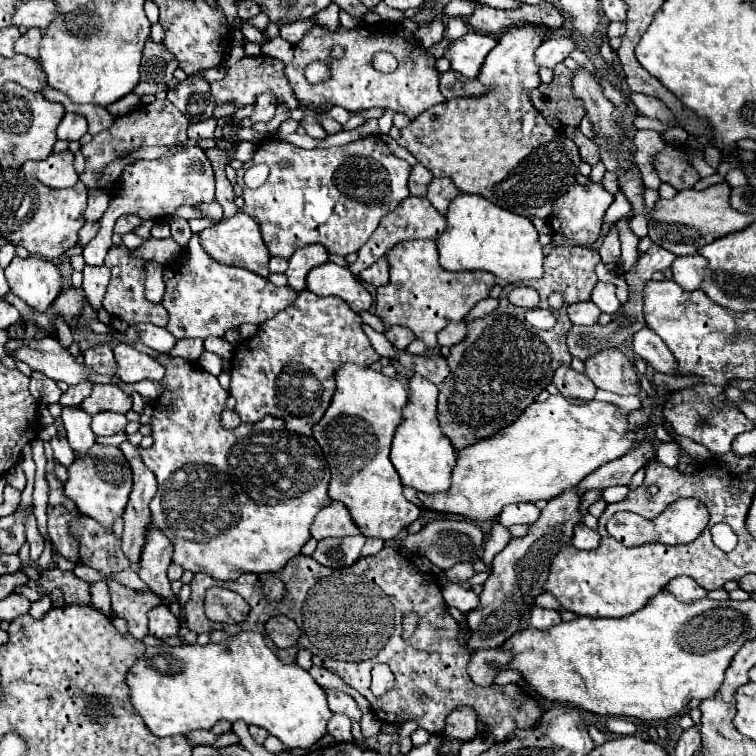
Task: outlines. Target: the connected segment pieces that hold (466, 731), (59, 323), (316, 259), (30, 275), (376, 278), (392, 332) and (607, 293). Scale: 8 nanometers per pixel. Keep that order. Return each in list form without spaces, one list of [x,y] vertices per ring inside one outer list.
[[[462,707],[458,711],[452,711],[446,719],[444,735],[458,741],[472,741],[478,735],[476,727],[476,713],[470,707]]]
[[[56,316],[56,319],[54,320],[56,323],[57,332],[59,332],[57,333],[57,339],[65,349],[68,349],[70,345],[75,341],[73,333],[71,333],[71,329],[64,324],[62,317]]]
[[[306,245],[298,251],[294,251],[294,255],[288,259],[288,269],[286,269],[286,277],[288,277],[288,285],[294,291],[304,291],[306,289],[306,275],[312,267],[318,267],[322,263],[328,261],[328,251],[322,245]]]
[[[14,257],[6,267],[10,291],[36,311],[46,311],[62,289],[62,275],[58,267],[42,257],[28,259]]]
[[[382,257],[378,259],[378,263],[374,263],[372,267],[368,267],[366,271],[362,271],[358,277],[368,283],[368,285],[374,285],[374,287],[382,287],[388,283],[388,261]]]
[[[390,327],[386,333],[386,339],[394,345],[394,343],[400,343],[400,345],[394,345],[396,349],[406,349],[416,337],[414,337],[414,333],[410,331],[410,329],[406,329],[406,327]]]
[[[596,283],[590,299],[592,299],[592,303],[596,303],[600,307],[600,311],[610,313],[610,315],[616,313],[620,307],[620,301],[614,293],[614,285],[610,285],[610,283]]]

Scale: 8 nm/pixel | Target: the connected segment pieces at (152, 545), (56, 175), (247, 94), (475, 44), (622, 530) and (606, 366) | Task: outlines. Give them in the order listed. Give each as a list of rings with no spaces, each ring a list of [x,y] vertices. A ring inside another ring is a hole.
[[[154,525],[148,529],[146,545],[140,559],[140,579],[154,591],[158,597],[166,599],[168,603],[176,603],[178,597],[170,589],[170,581],[166,577],[166,569],[172,563],[172,543],[168,537],[158,531]]]
[[[70,149],[62,153],[52,153],[42,161],[26,161],[22,165],[22,171],[34,175],[44,185],[54,189],[74,187],[78,181],[78,173],[74,171],[74,155]]]
[[[244,57],[240,59],[236,65],[232,65],[226,73],[226,77],[222,81],[212,83],[212,95],[216,99],[216,103],[224,103],[224,101],[234,101],[238,107],[250,105],[256,101],[256,97],[264,91],[270,91],[272,95],[276,95],[276,99],[286,101],[286,105],[290,109],[298,107],[298,101],[294,99],[294,91],[290,91],[290,83],[284,75],[284,63],[272,57]]]
[[[470,29],[462,39],[456,39],[446,47],[444,57],[452,63],[454,71],[474,79],[494,45],[496,45],[496,39],[492,35],[482,35]]]
[[[678,499],[674,503],[670,503],[656,519],[648,521],[636,513],[626,513],[620,511],[616,513],[610,521],[608,521],[608,533],[622,545],[626,547],[638,547],[650,541],[660,541],[666,545],[678,545],[678,543],[690,543],[694,541],[704,527],[708,525],[708,511],[704,505],[700,505],[698,499]]]
[[[620,349],[600,351],[592,359],[588,359],[586,375],[598,389],[606,389],[618,395],[636,395],[640,391],[634,365]]]

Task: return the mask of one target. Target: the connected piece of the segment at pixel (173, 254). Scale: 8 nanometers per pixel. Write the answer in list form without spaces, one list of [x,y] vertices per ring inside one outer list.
[[[146,239],[140,247],[134,249],[134,255],[138,255],[144,261],[156,261],[156,263],[172,263],[180,255],[180,245],[174,239]]]

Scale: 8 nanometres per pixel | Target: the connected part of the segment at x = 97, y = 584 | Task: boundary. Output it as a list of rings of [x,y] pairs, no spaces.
[[[94,581],[94,583],[90,583],[90,595],[92,595],[90,605],[92,605],[94,609],[98,609],[100,613],[104,613],[106,617],[112,619],[114,615],[112,615],[112,609],[110,609],[110,593],[108,593],[106,583],[104,583],[104,581]]]

